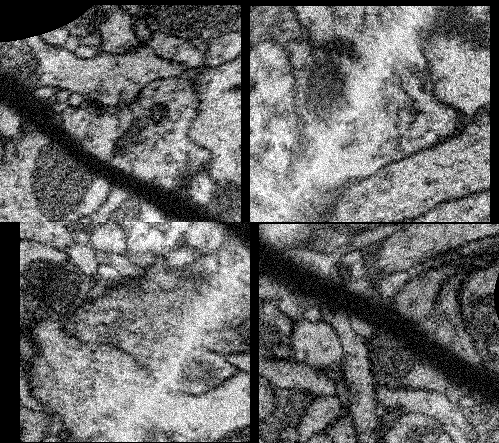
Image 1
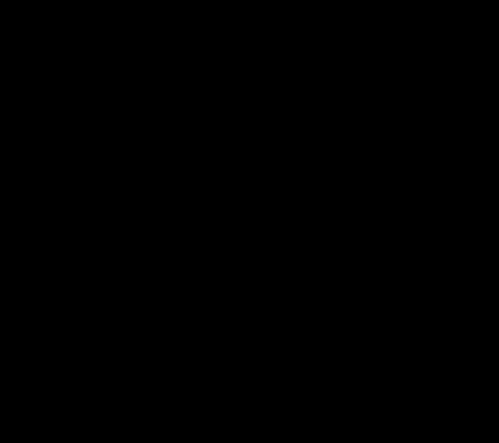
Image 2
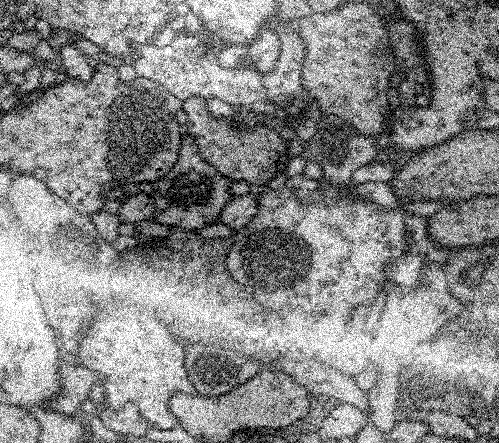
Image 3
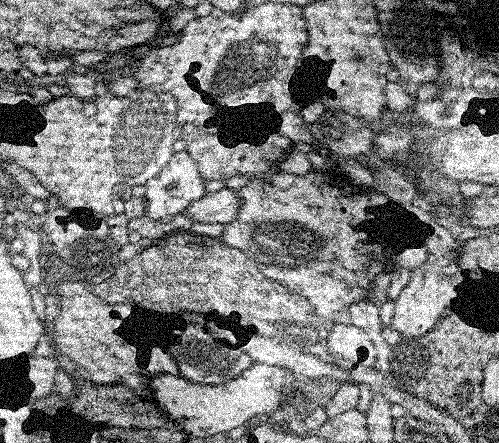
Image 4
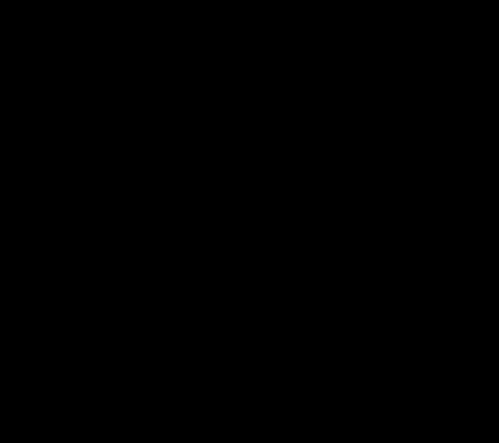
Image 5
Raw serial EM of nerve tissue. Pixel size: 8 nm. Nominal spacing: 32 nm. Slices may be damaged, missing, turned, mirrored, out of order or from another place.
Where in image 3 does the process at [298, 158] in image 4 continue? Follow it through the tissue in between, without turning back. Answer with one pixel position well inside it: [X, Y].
[296, 165]

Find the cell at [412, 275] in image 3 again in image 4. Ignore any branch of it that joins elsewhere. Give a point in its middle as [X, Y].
[412, 255]

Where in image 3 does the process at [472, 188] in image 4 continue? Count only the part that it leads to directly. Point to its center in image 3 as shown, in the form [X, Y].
[315, 252]

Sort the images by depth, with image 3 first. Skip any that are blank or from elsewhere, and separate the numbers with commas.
3, 1, 4

